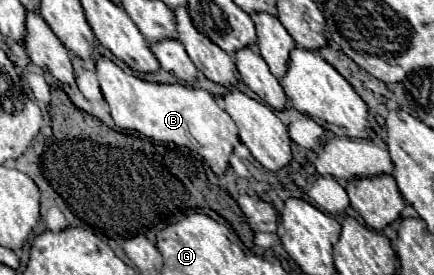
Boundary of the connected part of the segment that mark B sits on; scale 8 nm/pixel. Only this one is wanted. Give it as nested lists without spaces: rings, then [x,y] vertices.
[[[100,58],[96,62],[96,76],[118,128],[144,134],[152,140],[186,146],[188,150],[200,154],[216,176],[226,172],[230,166],[230,154],[234,152],[234,146],[240,142],[240,138],[234,120],[218,106],[212,94],[186,84],[146,82],[134,74],[126,74],[108,58]]]

